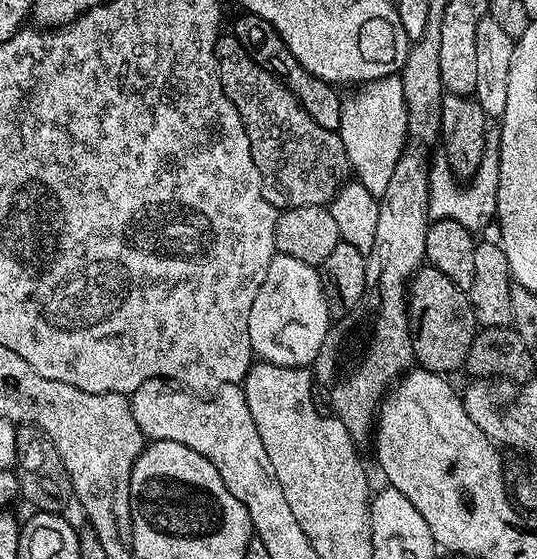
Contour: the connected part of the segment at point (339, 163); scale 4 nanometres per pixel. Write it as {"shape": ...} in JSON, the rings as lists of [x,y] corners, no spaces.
{"shape":[[[233,32],[219,33],[214,55],[218,61],[220,84],[228,100],[232,100],[236,112],[240,112],[240,120],[248,132],[248,144],[252,148],[252,160],[256,160],[256,168],[260,172],[264,200],[268,200],[268,204],[272,204],[279,212],[305,206],[326,206],[352,174],[338,131],[320,128],[320,124],[316,124],[316,120],[304,112],[296,96],[292,96],[290,89],[279,78],[250,59],[250,53],[242,47],[240,40],[236,40]]]}

